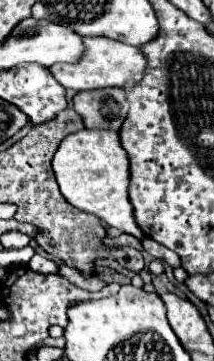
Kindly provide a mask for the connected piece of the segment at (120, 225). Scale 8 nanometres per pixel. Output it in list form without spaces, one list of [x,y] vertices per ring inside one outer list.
[[[80,129],[62,139],[52,167],[62,195],[74,207],[100,217],[106,225],[130,233],[138,239],[144,237],[134,221],[134,211],[128,201],[128,157],[120,145],[118,131],[112,129]]]

